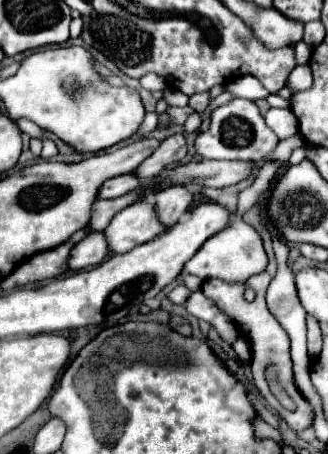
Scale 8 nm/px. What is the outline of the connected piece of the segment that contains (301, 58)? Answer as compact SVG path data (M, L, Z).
M300 41L300 43L296 43L296 45L294 45L294 49L296 49L296 61L298 61L298 65L306 65L306 63L308 63L308 59L310 59L312 47L308 47L308 43Z

